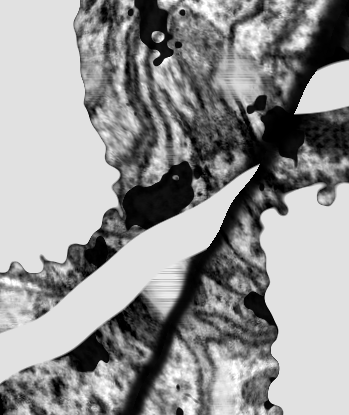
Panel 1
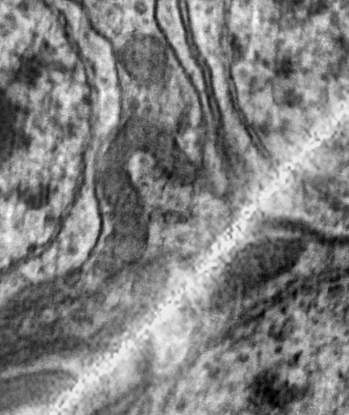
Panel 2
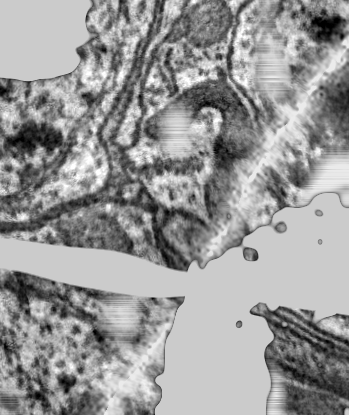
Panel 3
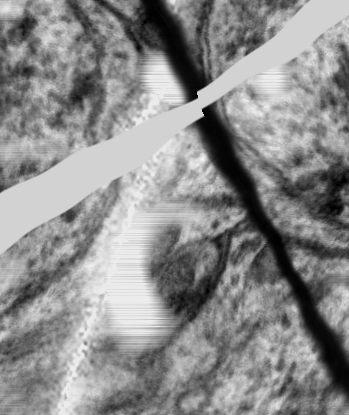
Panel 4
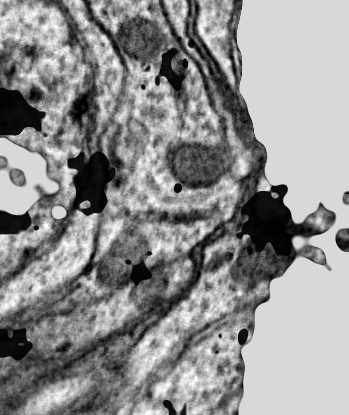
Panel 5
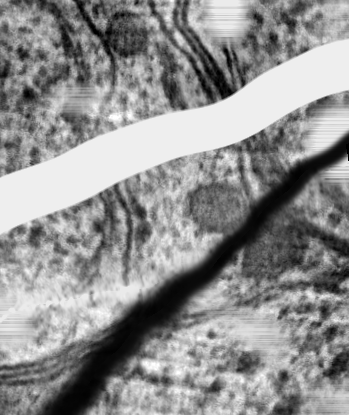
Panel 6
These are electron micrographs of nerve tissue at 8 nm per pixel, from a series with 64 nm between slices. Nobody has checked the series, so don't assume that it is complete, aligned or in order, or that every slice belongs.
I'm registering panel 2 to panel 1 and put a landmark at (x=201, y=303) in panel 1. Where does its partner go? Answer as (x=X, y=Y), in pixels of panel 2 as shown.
(x=138, y=292)

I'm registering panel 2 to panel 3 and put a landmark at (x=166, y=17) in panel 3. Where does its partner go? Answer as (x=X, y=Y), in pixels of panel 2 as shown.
(x=181, y=41)

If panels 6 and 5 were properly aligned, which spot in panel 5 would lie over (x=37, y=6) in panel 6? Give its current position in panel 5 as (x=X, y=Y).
(x=44, y=4)

